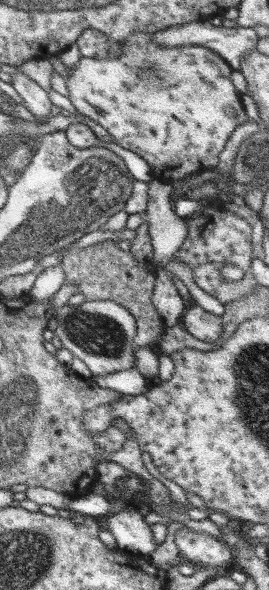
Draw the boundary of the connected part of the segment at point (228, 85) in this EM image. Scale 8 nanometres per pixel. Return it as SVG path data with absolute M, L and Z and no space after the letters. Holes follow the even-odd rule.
M141 31L127 36L122 42L122 49L122 54L118 56L106 54L81 59L69 70L66 87L71 104L80 114L105 127L114 143L145 159L155 179L167 182L183 180L189 175L217 167L220 153L225 149L231 134L237 127L251 120L231 81L234 69L227 60L208 47L191 44L168 48L154 44L152 35ZM225 107L235 109L237 117L227 116Z

